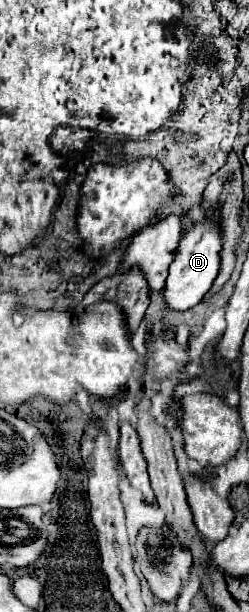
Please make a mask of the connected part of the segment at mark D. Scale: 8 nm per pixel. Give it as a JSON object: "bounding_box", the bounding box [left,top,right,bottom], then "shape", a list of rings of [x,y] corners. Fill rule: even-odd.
{"bounding_box":[165,210,223,310],"shape":[[[209,210],[203,220],[193,222],[193,226],[183,234],[175,262],[171,264],[165,282],[165,302],[171,310],[189,310],[191,306],[199,304],[203,296],[211,290],[221,268],[223,242],[223,220],[219,218],[217,210]]]}

